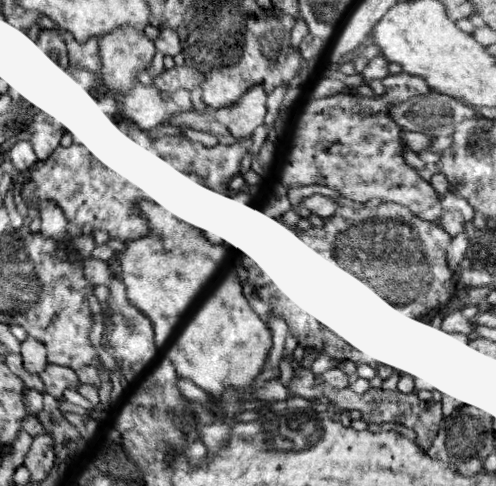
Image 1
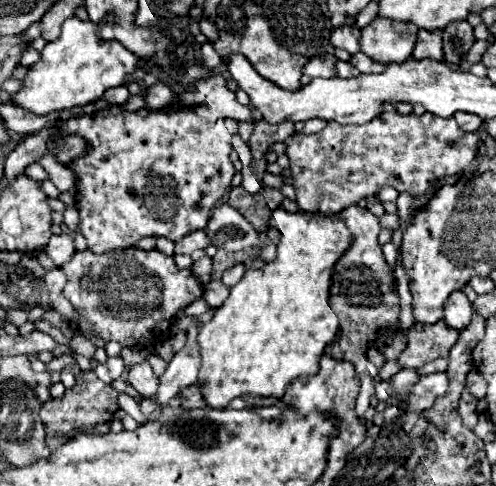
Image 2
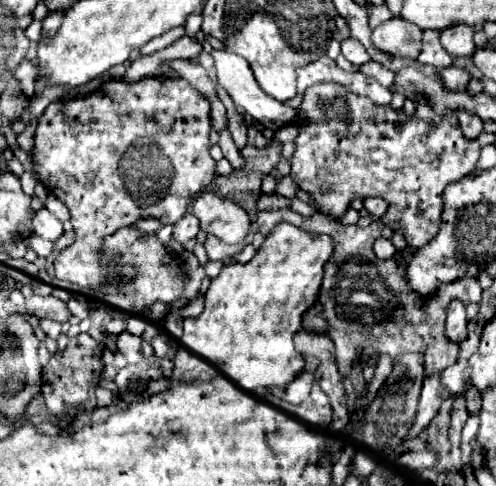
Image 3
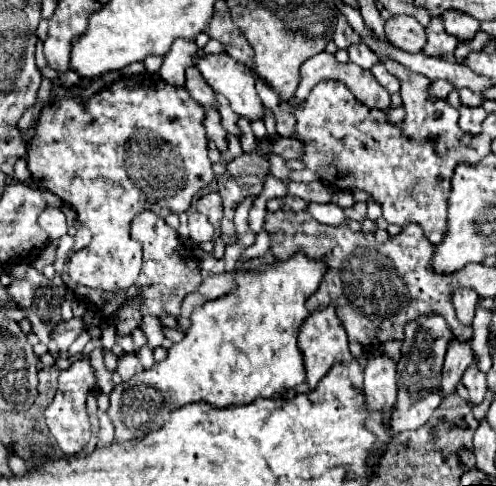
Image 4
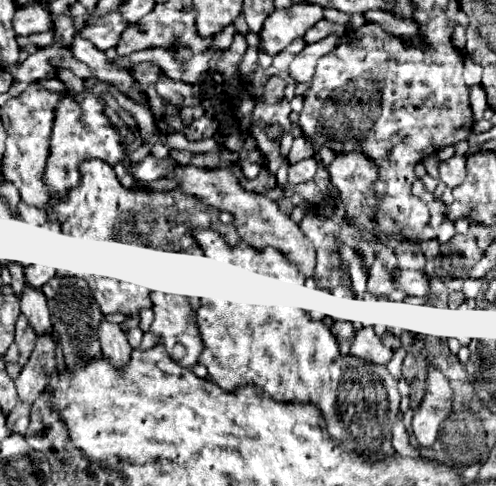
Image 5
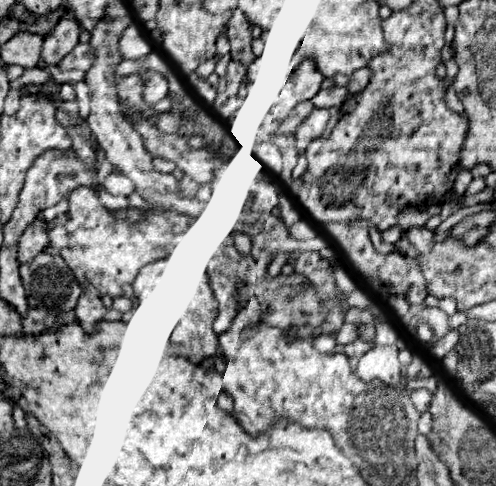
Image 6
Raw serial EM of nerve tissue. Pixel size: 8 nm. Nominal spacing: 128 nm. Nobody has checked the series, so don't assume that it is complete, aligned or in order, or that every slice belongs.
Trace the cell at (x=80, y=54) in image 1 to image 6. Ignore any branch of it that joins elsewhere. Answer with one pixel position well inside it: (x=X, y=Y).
(x=42, y=3)

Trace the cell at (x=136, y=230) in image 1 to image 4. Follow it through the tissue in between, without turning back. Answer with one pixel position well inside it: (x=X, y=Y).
(x=408, y=168)

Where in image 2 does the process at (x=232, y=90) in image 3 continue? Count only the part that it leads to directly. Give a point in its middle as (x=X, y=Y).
(x=349, y=101)

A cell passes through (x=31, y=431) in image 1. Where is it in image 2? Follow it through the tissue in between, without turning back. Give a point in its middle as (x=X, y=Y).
(x=476, y=384)

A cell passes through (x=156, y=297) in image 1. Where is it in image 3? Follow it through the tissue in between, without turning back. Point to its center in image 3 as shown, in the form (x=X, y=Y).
(x=244, y=339)

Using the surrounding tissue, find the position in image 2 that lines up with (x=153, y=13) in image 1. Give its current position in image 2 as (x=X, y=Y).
(x=354, y=11)

